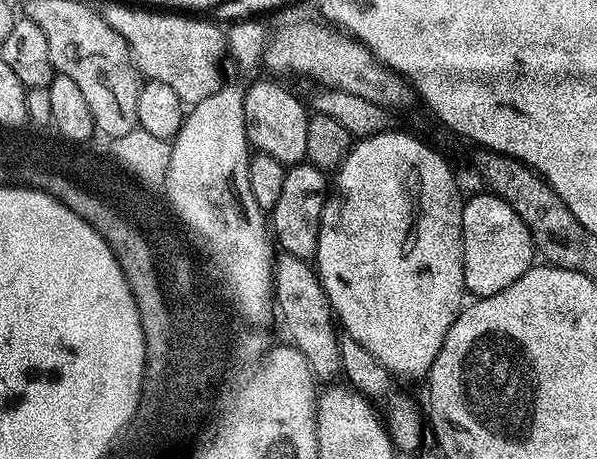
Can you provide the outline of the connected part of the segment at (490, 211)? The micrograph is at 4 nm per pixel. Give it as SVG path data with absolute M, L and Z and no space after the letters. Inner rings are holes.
M493 193L486 195L474 195L465 200L462 205L462 260L464 261L464 281L466 291L471 296L483 299L492 293L500 293L516 277L520 277L536 263L536 252L534 250L534 238L528 233L528 225L520 221L516 209L508 205L505 199Z

